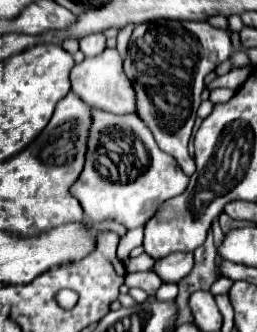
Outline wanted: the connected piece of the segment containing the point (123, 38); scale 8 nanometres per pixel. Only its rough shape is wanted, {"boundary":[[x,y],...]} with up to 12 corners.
{"boundary":[[125,25],[117,35],[117,49],[125,53],[135,25]]}

